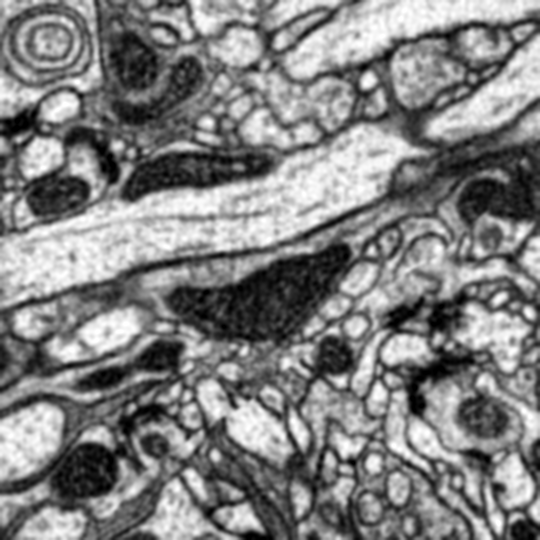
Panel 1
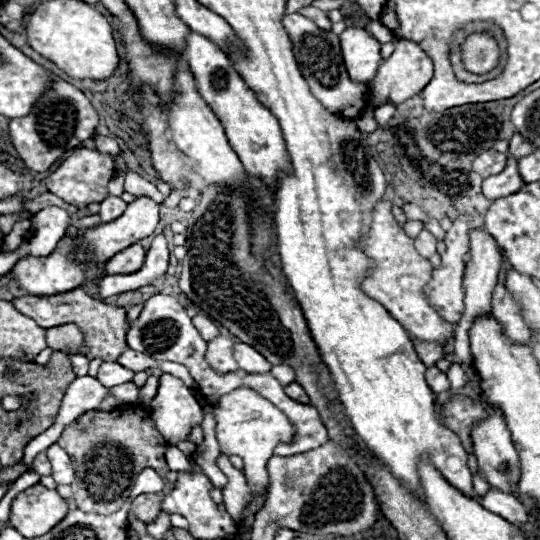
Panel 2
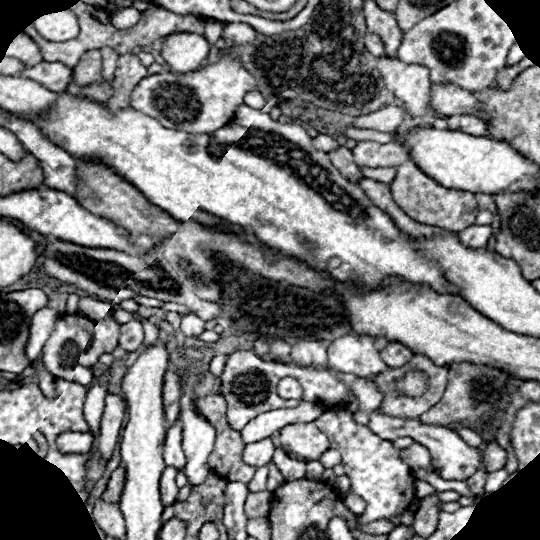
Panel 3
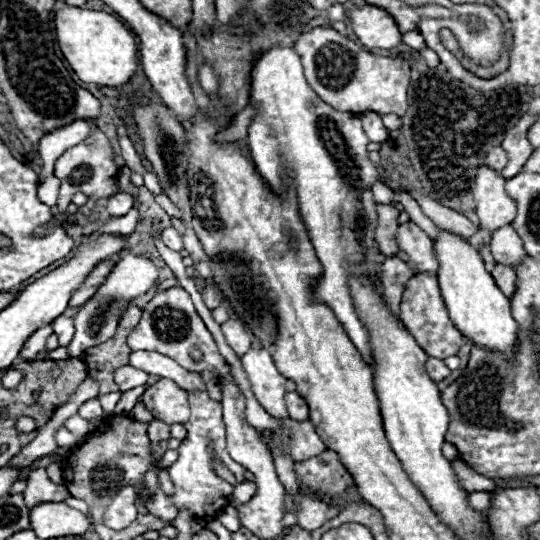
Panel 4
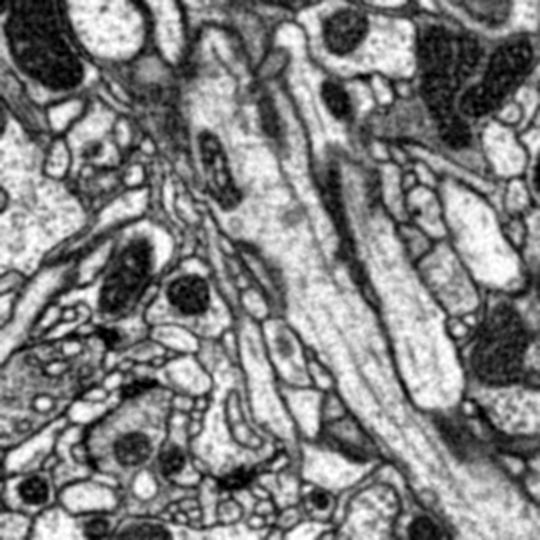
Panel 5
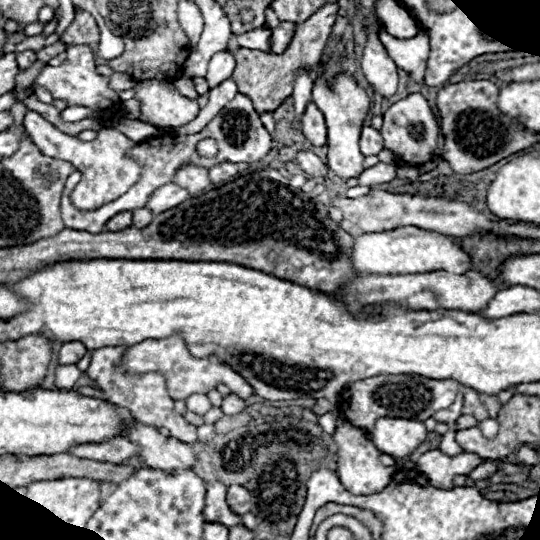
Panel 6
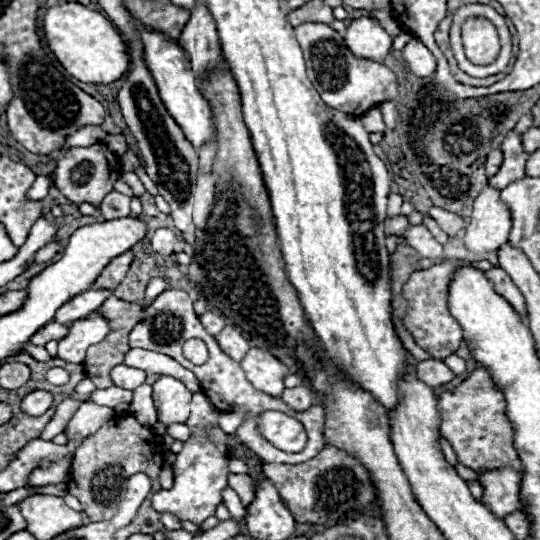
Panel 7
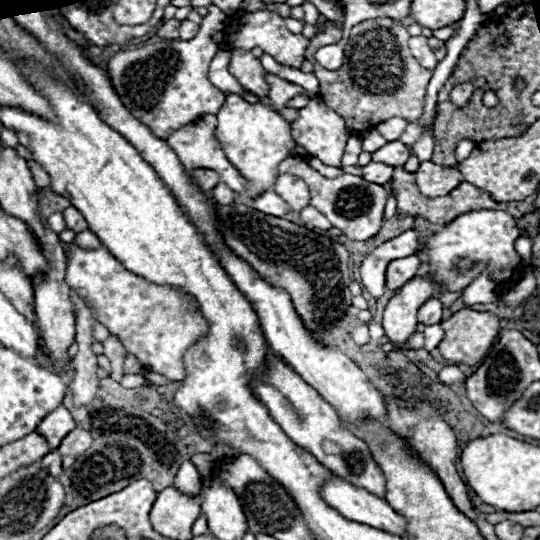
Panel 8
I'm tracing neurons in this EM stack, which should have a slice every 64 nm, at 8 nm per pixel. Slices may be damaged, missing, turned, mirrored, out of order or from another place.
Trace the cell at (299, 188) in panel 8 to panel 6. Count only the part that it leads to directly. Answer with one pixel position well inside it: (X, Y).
(194, 180)

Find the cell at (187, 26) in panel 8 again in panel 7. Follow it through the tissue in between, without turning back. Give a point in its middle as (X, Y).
(268, 520)

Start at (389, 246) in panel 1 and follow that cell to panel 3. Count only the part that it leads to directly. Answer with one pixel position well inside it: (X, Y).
(396, 354)

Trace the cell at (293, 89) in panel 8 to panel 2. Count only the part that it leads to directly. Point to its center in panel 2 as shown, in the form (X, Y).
(206, 454)

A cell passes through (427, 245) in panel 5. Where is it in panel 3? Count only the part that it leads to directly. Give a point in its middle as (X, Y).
(381, 194)

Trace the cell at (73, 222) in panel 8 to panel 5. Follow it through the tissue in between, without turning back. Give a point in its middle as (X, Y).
(457, 329)

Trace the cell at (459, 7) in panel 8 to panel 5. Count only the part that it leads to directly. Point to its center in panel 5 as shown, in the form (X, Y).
(89, 497)

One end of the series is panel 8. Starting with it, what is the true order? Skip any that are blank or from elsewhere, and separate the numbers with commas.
8, 2, 6, 1, 7, 3, 4, 5

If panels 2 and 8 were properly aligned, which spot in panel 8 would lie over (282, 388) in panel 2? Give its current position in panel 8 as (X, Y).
(223, 178)

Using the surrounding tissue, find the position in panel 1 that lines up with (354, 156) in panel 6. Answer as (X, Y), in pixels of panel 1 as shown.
(199, 397)

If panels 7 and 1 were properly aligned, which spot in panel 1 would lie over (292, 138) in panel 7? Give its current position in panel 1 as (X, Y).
(131, 234)

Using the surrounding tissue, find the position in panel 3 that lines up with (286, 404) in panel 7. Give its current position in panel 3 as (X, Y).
(390, 364)

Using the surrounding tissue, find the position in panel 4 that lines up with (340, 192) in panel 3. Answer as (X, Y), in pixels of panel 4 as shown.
(368, 245)

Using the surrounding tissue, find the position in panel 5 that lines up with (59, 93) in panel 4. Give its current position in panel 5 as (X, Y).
(66, 70)

